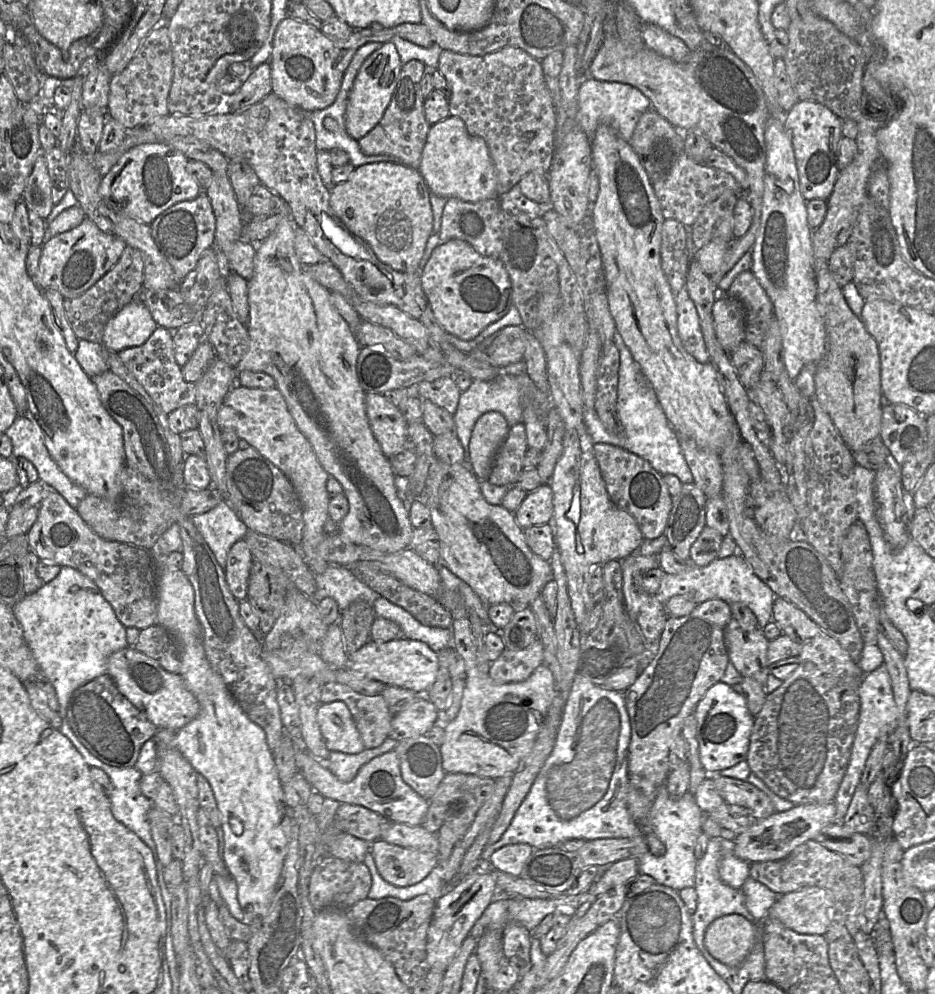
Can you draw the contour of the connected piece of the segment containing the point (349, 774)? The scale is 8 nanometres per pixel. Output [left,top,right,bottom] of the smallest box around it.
[324,737,399,782]

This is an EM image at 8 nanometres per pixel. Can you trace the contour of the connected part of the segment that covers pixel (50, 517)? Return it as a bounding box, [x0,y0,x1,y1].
[26,490,159,630]

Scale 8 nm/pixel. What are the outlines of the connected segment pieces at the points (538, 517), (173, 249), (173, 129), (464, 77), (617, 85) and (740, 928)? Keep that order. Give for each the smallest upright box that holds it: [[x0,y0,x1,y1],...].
[[514,484,553,529],[150,191,216,282],[145,92,428,319],[437,46,556,196],[576,77,651,143],[704,914,761,967]]

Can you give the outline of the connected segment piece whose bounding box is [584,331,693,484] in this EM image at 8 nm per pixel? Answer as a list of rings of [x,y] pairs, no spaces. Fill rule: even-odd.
[[[617,331],[613,336],[613,342],[620,355],[616,411],[623,426],[623,432],[608,431],[594,409],[584,410],[584,423],[593,443],[622,447],[649,462],[661,475],[672,474],[677,476],[683,484],[693,483],[693,475],[679,443],[679,435],[669,424],[651,383],[642,373]]]

